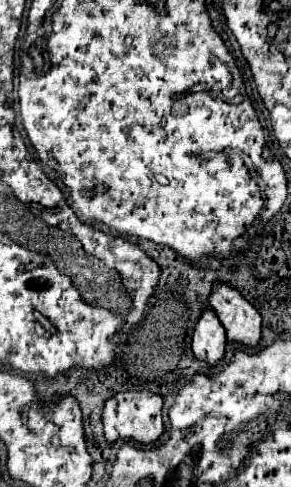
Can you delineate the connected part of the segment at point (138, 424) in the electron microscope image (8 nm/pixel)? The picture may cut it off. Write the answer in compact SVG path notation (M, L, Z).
M124 392L112 396L102 412L104 436L110 444L116 440L134 440L138 444L154 444L164 434L162 424L162 398L152 392Z

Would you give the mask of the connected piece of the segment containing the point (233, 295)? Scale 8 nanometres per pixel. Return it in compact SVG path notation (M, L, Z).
M218 284L210 296L210 304L226 328L226 336L230 342L238 342L246 348L254 348L262 338L262 318L260 312L244 300L234 288L228 284Z

